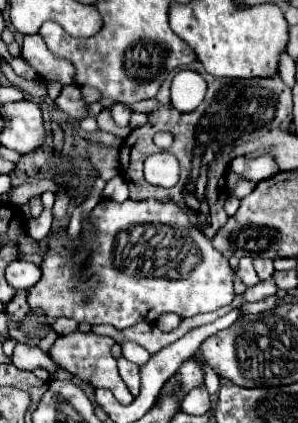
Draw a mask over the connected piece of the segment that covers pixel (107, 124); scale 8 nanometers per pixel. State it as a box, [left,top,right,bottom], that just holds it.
[95,108,129,138]

